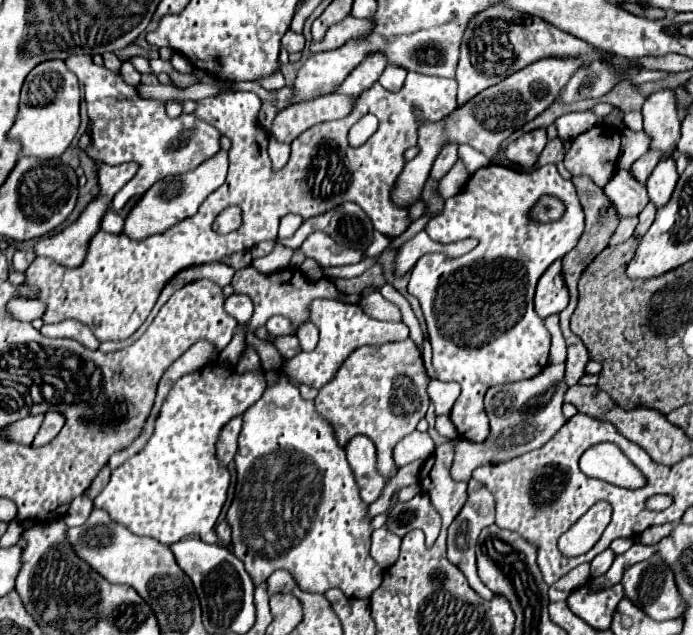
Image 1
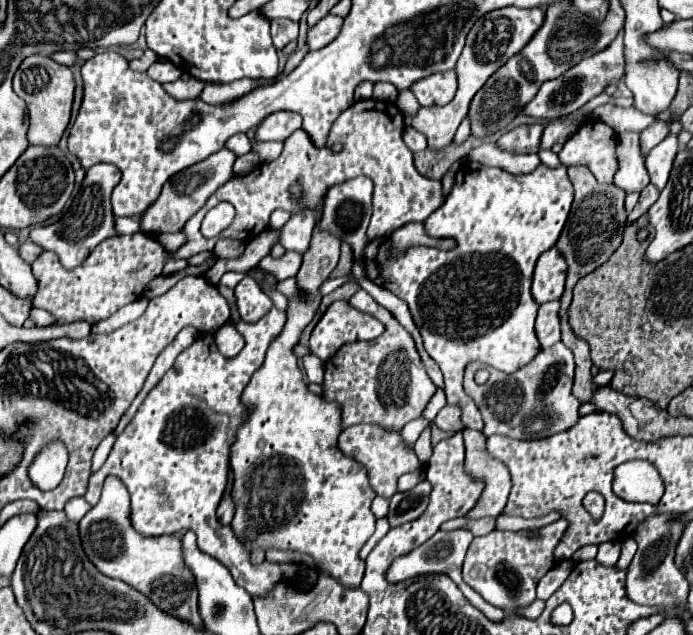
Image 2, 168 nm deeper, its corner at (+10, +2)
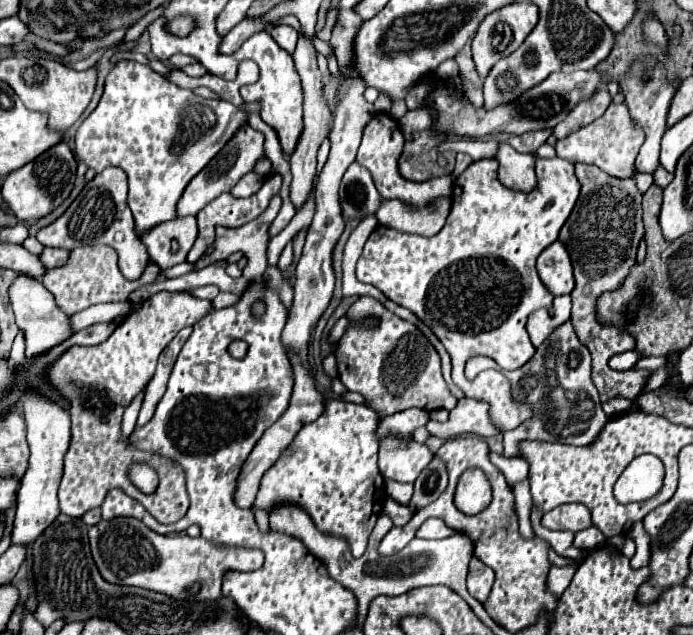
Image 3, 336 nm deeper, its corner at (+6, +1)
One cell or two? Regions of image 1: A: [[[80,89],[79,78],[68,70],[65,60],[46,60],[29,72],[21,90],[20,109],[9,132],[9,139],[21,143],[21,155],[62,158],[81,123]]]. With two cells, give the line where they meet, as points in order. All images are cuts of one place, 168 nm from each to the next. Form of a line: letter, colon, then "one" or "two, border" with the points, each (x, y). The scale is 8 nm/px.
A: one

